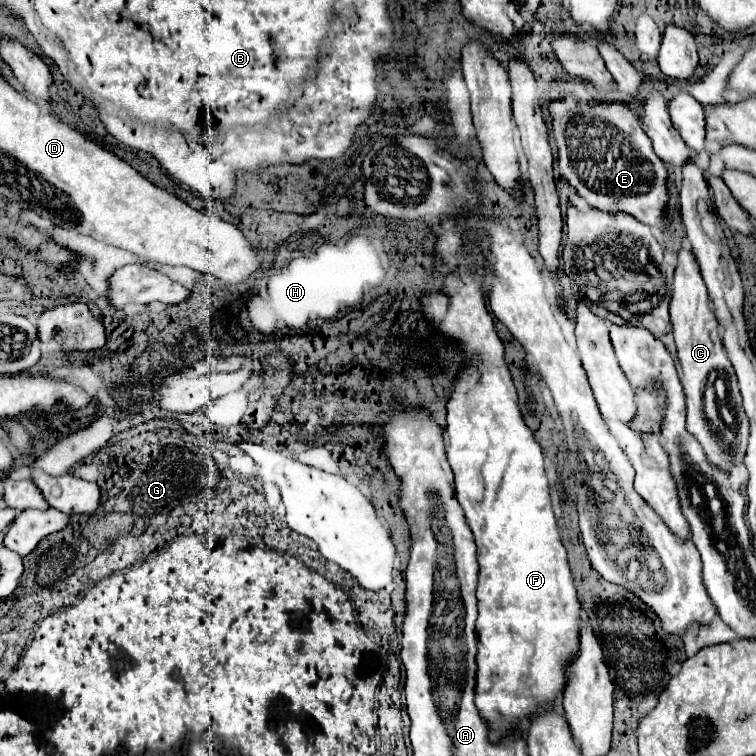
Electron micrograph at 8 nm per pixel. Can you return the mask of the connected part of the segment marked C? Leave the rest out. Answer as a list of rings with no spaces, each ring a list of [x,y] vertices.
[[[680,250],[678,254],[678,266],[674,270],[674,290],[672,290],[672,304],[670,304],[670,316],[672,316],[672,334],[676,340],[676,348],[678,348],[678,360],[682,366],[682,384],[684,384],[684,392],[686,392],[686,404],[688,404],[688,432],[694,434],[700,444],[704,446],[704,452],[708,456],[708,460],[724,470],[730,470],[730,464],[736,456],[736,444],[728,444],[718,430],[712,428],[712,422],[706,416],[704,410],[704,394],[706,388],[712,384],[712,380],[716,378],[724,378],[726,382],[726,394],[734,406],[734,412],[738,416],[738,420],[744,416],[742,414],[742,396],[738,390],[738,382],[736,382],[736,374],[734,368],[728,360],[728,356],[724,354],[724,346],[720,340],[720,330],[718,330],[718,320],[710,308],[710,298],[708,298],[708,290],[706,284],[700,276],[700,268],[698,262],[694,258],[694,254],[690,250]]]

